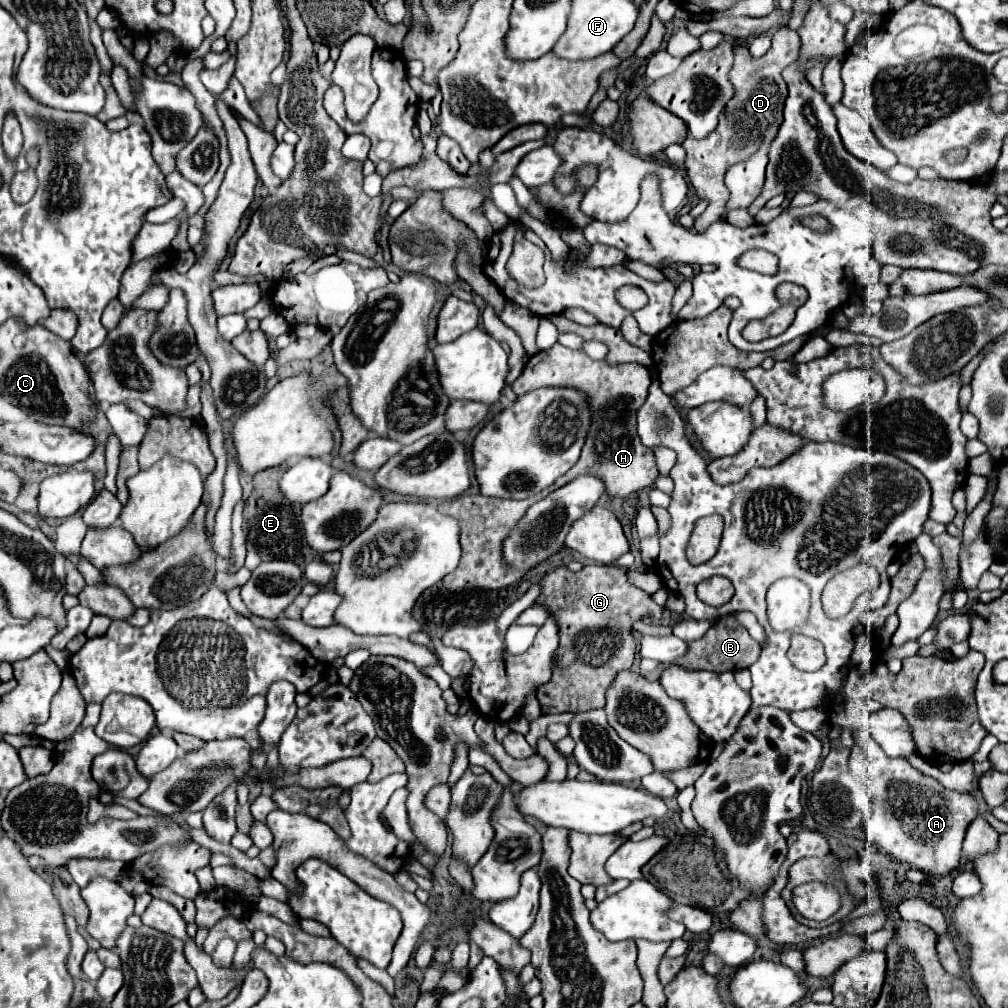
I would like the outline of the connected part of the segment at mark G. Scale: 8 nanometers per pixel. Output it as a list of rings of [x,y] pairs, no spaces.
[[[586,565],[578,573],[572,573],[564,567],[558,567],[550,571],[542,581],[542,595],[536,603],[542,603],[550,609],[550,615],[560,625],[560,645],[556,649],[554,659],[554,677],[542,685],[542,689],[536,691],[536,697],[542,705],[542,713],[578,713],[578,711],[590,711],[590,709],[602,709],[604,707],[604,695],[614,683],[616,675],[620,671],[630,669],[636,653],[636,643],[632,637],[632,623],[636,619],[642,619],[646,615],[660,619],[664,613],[662,607],[658,607],[648,593],[642,589],[630,585],[624,577],[624,571],[616,565]]]

